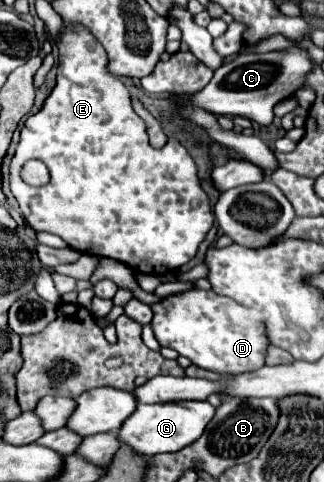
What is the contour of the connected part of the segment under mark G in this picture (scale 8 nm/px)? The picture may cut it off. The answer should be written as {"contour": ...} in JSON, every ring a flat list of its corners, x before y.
{"contour":[[167,402,167,404,139,404,131,418,119,430,119,440,129,444,135,452,145,456,155,456,161,452,177,452,193,444,205,430,205,426,215,416,215,408,203,402]]}

